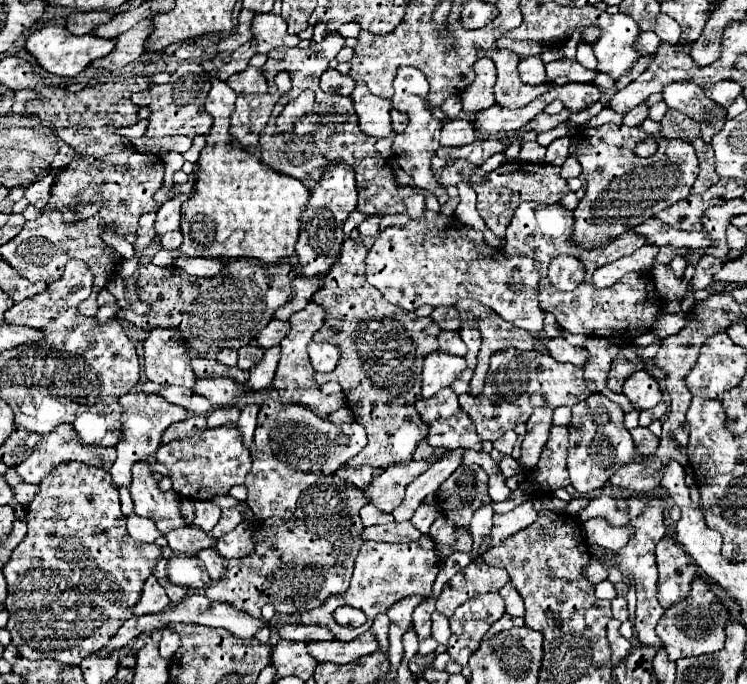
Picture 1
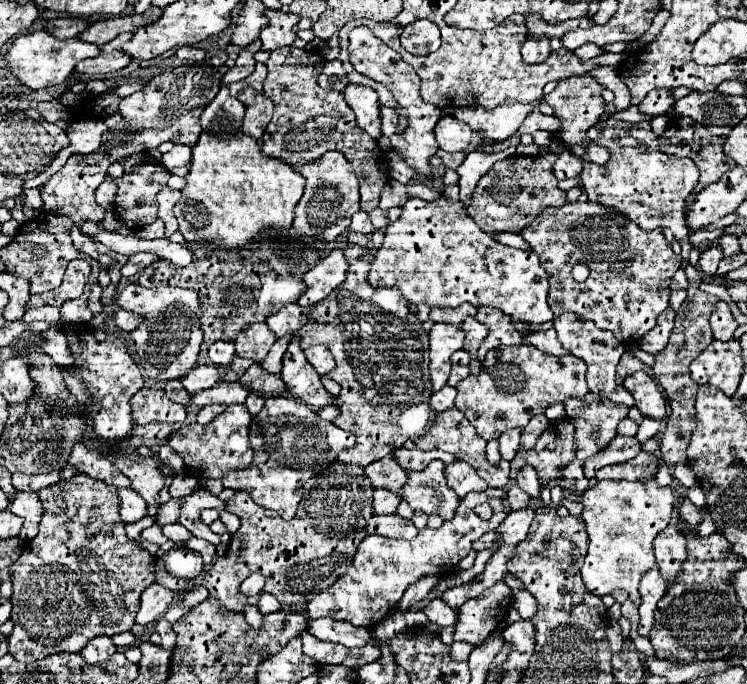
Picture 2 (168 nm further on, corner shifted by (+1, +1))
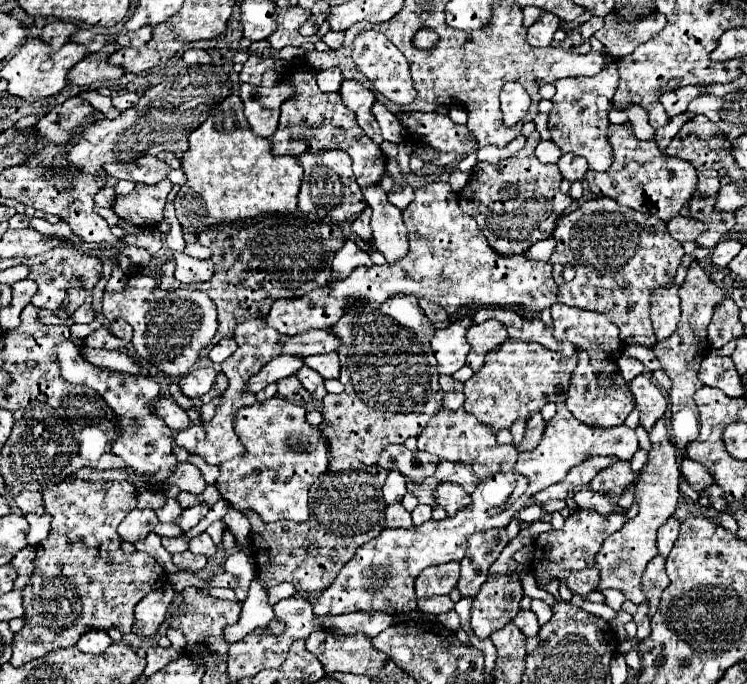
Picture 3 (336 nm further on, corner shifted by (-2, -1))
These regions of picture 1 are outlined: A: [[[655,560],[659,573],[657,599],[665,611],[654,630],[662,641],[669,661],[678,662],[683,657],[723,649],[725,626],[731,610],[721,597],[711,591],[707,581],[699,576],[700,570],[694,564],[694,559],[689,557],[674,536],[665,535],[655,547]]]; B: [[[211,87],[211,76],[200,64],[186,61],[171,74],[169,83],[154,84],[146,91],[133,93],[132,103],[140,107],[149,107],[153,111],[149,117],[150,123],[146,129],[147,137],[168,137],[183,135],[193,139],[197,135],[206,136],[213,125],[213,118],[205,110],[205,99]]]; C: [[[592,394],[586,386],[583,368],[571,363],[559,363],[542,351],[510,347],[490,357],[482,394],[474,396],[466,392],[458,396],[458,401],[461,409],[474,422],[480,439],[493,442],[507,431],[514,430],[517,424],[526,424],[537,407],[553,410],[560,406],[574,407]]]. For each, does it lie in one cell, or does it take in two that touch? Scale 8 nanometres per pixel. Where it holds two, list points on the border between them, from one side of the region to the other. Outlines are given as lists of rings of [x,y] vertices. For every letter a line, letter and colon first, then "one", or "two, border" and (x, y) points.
A: two, border (698, 576), (693, 579), (689, 593), (665, 610)
B: one
C: one

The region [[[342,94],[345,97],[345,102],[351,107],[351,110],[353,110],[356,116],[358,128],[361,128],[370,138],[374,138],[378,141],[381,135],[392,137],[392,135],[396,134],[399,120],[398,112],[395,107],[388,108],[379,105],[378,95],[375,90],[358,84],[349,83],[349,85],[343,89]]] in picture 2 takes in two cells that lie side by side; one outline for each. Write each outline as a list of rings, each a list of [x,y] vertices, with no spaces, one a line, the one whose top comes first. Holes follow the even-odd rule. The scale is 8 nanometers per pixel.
[[[349,83],[342,94],[356,116],[358,128],[378,141],[382,135],[382,125],[377,92],[369,87]]]
[[[380,105],[380,117],[382,125],[382,136],[392,137],[396,134],[399,120],[395,107],[385,107]]]

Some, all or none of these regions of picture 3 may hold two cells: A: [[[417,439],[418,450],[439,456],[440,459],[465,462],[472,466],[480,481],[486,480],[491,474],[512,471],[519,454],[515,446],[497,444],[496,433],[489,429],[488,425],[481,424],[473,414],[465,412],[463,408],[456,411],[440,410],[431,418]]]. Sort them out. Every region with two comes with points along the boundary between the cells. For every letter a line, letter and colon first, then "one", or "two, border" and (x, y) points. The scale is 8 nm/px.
A: one

